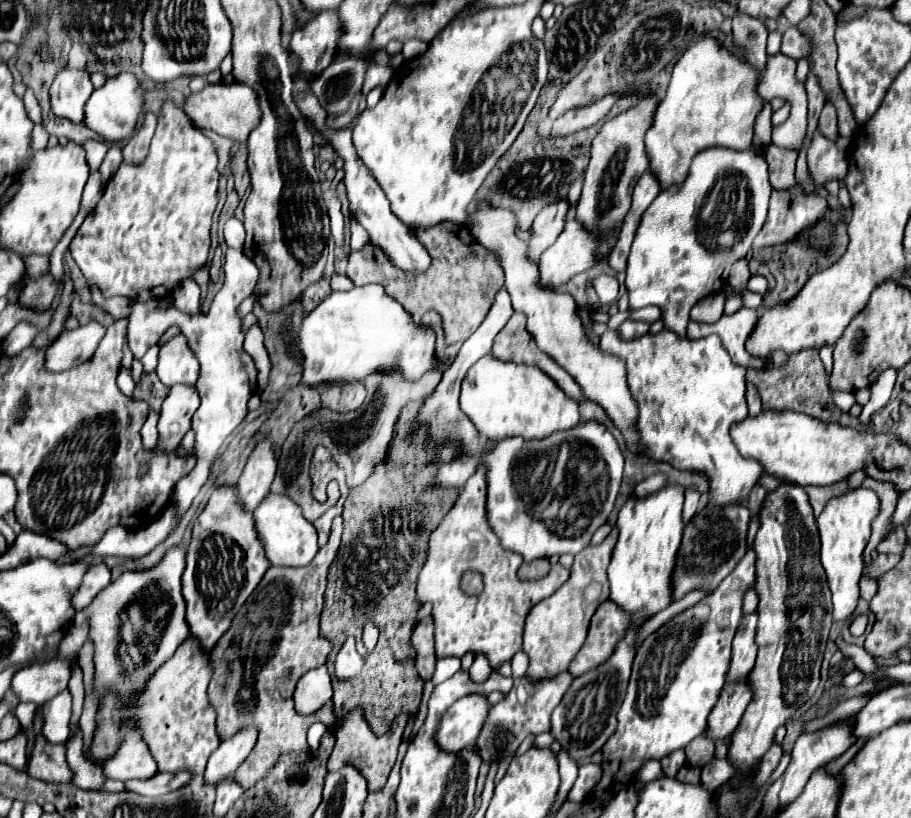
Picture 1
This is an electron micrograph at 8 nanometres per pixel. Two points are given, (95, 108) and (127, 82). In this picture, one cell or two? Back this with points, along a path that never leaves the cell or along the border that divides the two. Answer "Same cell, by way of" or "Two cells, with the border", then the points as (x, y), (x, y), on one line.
Same cell, by way of (109, 93)

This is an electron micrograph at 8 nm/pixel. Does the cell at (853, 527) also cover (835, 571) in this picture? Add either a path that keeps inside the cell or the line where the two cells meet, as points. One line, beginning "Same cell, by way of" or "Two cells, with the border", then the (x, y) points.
Same cell, by way of (838, 549)

